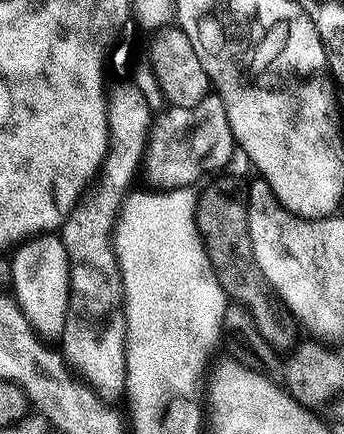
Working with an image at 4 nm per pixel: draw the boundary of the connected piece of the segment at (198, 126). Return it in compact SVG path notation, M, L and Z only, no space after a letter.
M210 93L199 101L194 107L169 107L165 112L154 118L149 129L149 142L145 144L145 155L143 158L143 179L150 188L163 191L176 191L178 187L193 187L196 179L204 180L210 174L205 165L201 165L201 159L207 151L235 151L231 125L227 121L227 109L223 101L216 95Z

